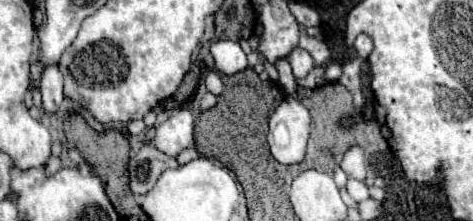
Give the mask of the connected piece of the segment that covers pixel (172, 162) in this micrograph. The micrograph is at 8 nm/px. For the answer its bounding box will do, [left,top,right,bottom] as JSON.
[130,145,176,195]

